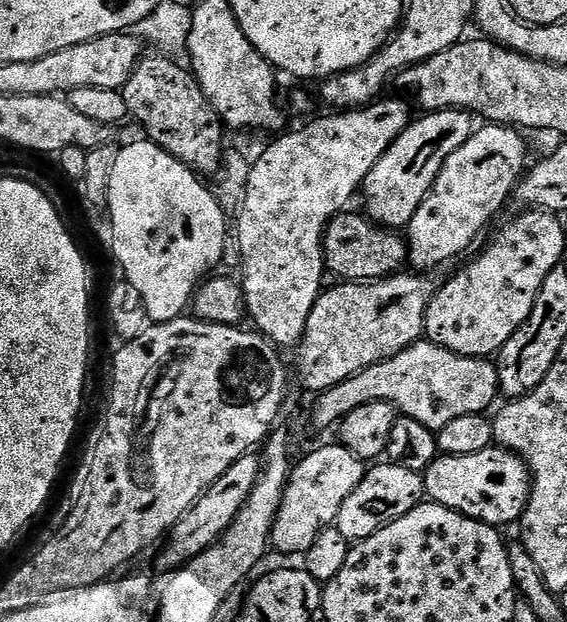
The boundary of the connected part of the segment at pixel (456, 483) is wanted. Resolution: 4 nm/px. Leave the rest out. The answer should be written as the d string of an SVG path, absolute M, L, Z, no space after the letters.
M492 447L485 451L477 451L473 455L453 455L452 457L440 455L435 458L434 463L422 474L423 488L426 496L434 504L444 505L458 513L464 513L478 521L484 521L486 525L504 527L511 525L522 518L527 500L531 494L531 470L522 457L510 453L502 447Z

